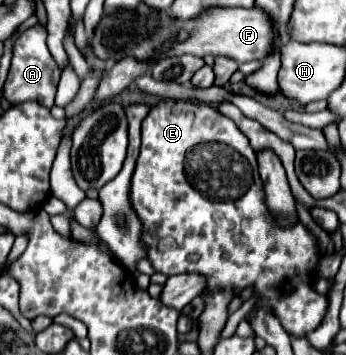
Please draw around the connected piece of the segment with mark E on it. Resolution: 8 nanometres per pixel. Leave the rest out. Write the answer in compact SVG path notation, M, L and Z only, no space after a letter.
M162 100L156 106L150 108L148 116L142 120L142 146L140 146L140 156L136 162L136 170L132 176L132 186L130 186L130 200L132 206L138 214L138 218L144 224L144 244L148 246L148 260L152 262L152 266L156 268L156 272L162 272L166 276L174 276L174 274L188 274L188 272L198 272L202 276L206 276L208 286L206 290L214 292L214 290L226 290L228 286L234 288L236 294L240 294L246 286L254 286L254 290L260 294L258 298L258 306L264 308L272 308L272 312L280 318L284 330L288 334L294 334L298 338L306 336L308 332L312 332L324 318L326 308L328 308L328 300L326 296L320 296L312 286L310 280L316 274L316 264L320 260L318 256L318 246L316 246L316 238L298 222L290 228L280 228L276 226L276 220L272 218L272 214L268 212L266 204L264 204L264 186L258 174L258 162L256 162L256 152L252 150L248 138L244 138L244 134L234 126L232 120L228 120L226 116L222 116L218 112L216 106L212 104L200 104L200 102L184 102L184 100Z

